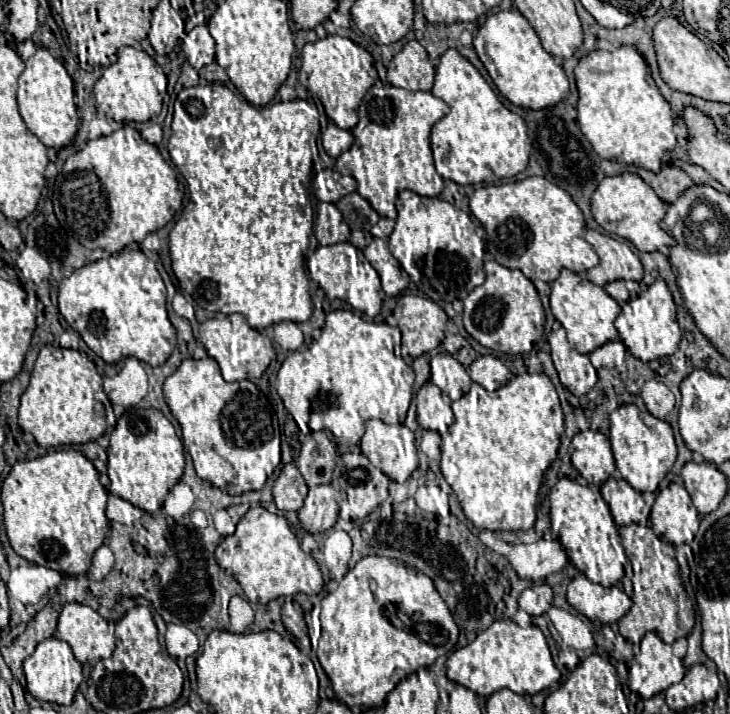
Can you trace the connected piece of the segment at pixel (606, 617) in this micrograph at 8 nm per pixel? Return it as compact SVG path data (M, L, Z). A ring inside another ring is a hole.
M580 574L568 584L566 598L570 606L582 612L588 620L602 624L618 622L632 606L632 600L624 594L622 588L604 588L600 584L590 582L584 574Z

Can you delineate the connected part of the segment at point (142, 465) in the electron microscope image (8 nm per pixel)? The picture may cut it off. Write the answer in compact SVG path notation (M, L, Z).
M128 408L110 434L108 478L110 492L144 512L162 508L170 488L184 474L184 446L170 420L156 408Z

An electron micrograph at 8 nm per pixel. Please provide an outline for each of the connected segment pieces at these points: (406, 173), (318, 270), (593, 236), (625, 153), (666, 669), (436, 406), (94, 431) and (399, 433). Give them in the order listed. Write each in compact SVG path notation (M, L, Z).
M372 86L360 108L360 122L352 130L354 146L336 158L336 170L344 176L352 176L358 184L358 192L372 204L372 208L395 220L395 202L400 190L412 190L420 196L438 196L444 188L442 176L434 168L430 150L432 126L448 114L448 104L430 92L410 92L396 86Z
M350 242L334 244L334 246L318 246L316 252L307 257L306 266L310 279L318 282L318 286L326 292L328 298L346 300L352 308L364 312L374 318L382 306L382 288L376 270L366 262L362 250L354 248Z
M586 230L584 238L600 258L600 266L592 268L586 274L590 282L594 282L596 286L606 286L614 280L642 280L642 264L628 244L618 242L596 230Z
M622 46L614 52L594 50L580 60L574 70L578 86L578 126L600 158L632 164L650 172L660 172L666 154L676 146L674 116L654 80L648 78L648 66L634 50Z
M646 634L642 638L636 664L640 674L628 678L628 686L642 698L652 698L668 690L686 674L682 660L672 654L672 646L662 642L656 634Z
M426 382L420 392L416 394L416 404L418 404L418 422L426 430L436 430L436 432L446 432L452 422L454 414L450 410L450 398L432 382Z
M48 344L40 350L30 384L20 398L18 424L24 432L32 434L42 448L86 444L106 432L104 400L102 376L96 372L92 360L78 350Z
M378 420L366 422L360 446L362 454L394 482L406 482L418 468L414 432L402 424L390 426Z

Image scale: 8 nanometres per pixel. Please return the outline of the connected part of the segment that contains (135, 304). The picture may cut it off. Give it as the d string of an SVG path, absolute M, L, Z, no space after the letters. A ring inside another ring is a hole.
M126 248L124 252L114 254L114 256L106 258L106 260L98 260L98 262L92 262L92 264L86 264L86 266L74 270L68 278L64 278L64 280L60 282L58 287L58 309L60 314L64 316L64 320L72 326L72 330L76 330L76 332L82 336L82 340L88 344L88 348L90 348L94 354L98 354L98 356L100 356L104 362L108 362L108 364L116 364L120 358L134 356L134 358L138 358L138 360L142 360L142 362L146 362L146 364L150 364L150 366L162 366L162 364L168 360L168 356L170 356L170 352L174 350L174 346L176 346L176 328L172 326L172 322L168 320L168 314L166 314L166 286L164 286L160 274L158 274L154 262L152 262L150 258L146 258L140 250L132 252L130 248Z

